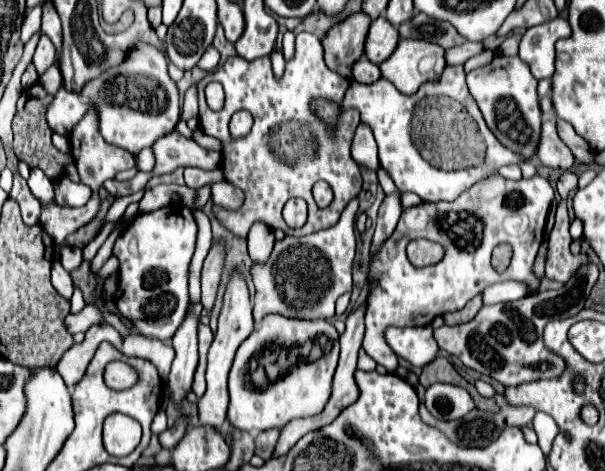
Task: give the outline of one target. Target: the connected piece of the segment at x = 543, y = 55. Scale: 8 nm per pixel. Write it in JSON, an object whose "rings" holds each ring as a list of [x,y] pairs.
{"rings":[[[564,17],[530,27],[520,41],[520,59],[530,67],[536,79],[550,79],[554,73],[556,41],[570,37],[572,29]]]}

